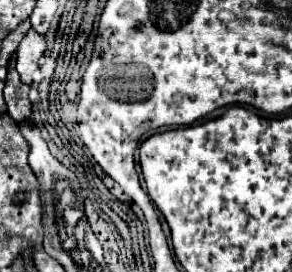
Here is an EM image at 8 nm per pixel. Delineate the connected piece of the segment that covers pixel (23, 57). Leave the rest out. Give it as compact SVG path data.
M30 30L16 52L16 70L24 84L32 84L32 74L38 68L38 60L46 50L46 40L36 30Z

